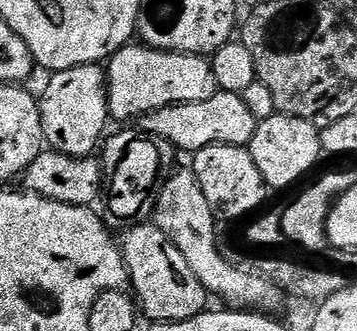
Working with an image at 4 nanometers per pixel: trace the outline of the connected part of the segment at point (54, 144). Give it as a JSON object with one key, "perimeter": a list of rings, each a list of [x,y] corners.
{"perimeter":[[[96,64],[57,70],[48,78],[51,79],[43,90],[43,98],[41,94],[38,99],[44,143],[65,156],[86,158],[94,155],[104,141],[103,129],[109,123],[107,76],[104,67]]]}

